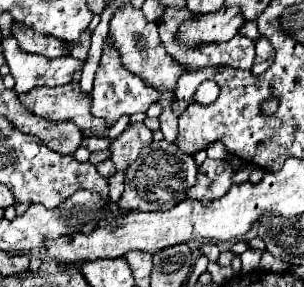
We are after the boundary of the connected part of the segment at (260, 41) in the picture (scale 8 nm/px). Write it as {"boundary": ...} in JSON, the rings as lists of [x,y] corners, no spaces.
{"boundary":[[[258,37],[254,43],[256,43],[256,59],[254,59],[254,65],[250,71],[254,75],[260,75],[274,63],[274,47],[270,45],[270,41],[266,37]]]}

